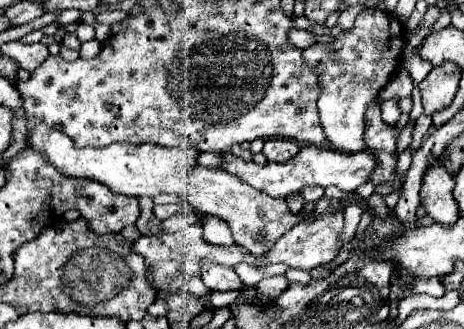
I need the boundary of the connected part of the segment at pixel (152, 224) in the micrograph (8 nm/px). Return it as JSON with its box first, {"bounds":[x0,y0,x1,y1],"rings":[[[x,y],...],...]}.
{"bounds":[135,197,163,235],"rings":[[[141,197],[139,203],[141,203],[141,217],[137,219],[135,227],[137,227],[141,233],[145,233],[145,235],[161,233],[161,231],[163,231],[163,229],[161,229],[161,221],[153,215],[153,205],[155,205],[153,199],[151,199],[151,197]]]}

